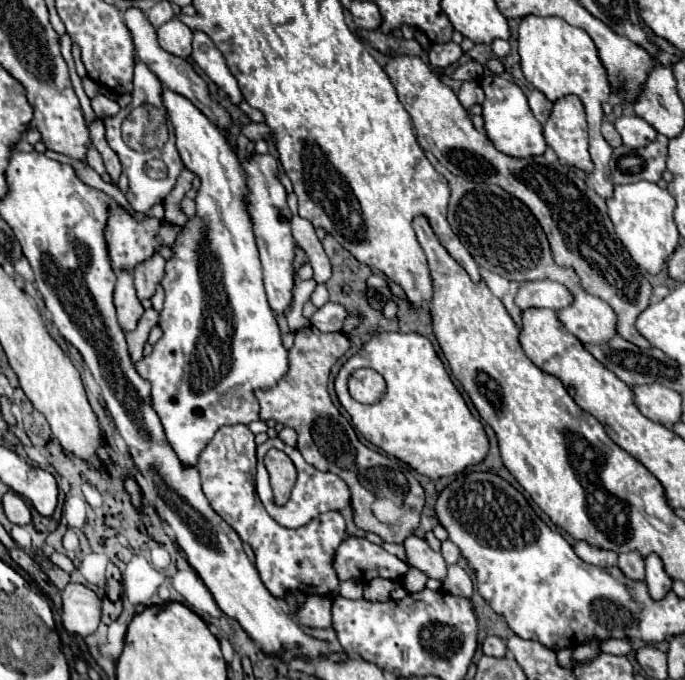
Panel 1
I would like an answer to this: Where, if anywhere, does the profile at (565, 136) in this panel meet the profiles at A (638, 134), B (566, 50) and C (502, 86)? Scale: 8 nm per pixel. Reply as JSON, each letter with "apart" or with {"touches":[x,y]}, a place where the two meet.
{"A":"apart","B":{"touches":[587,126]},"C":{"touches":[544,136]}}

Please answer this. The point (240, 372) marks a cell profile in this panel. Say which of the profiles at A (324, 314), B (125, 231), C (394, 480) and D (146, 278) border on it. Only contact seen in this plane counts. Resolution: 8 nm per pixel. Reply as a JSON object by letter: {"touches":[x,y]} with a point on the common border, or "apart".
{"A":"apart","B":{"touches":[177,237]},"C":{"touches":[272,386]},"D":{"touches":[164,272]}}

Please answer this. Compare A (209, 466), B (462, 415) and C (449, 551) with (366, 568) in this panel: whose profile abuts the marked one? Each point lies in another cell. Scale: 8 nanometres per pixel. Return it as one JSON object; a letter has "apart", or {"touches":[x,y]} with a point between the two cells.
{"A":{"touches":[334,558]},"B":"apart","C":"apart"}

